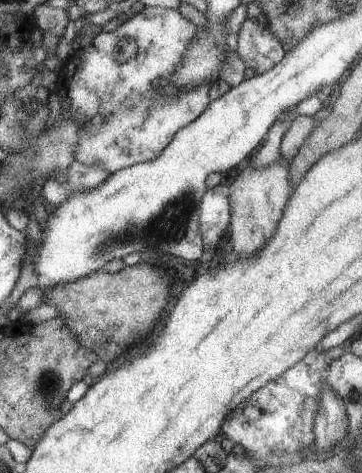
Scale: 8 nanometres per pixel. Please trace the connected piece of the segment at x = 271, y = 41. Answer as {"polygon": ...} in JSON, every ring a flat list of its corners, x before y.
{"polygon":[[246,19,234,43,234,50,246,68,252,68,256,75,268,72,285,55,279,40,266,25,257,24,256,20,252,19]]}

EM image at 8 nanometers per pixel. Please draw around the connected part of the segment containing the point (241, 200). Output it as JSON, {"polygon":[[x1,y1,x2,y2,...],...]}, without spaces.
{"polygon":[[276,161,265,169,242,170,231,184,231,221,229,230,233,240,233,252,238,259,255,257,276,232,289,196,292,194,289,181,289,165]]}

